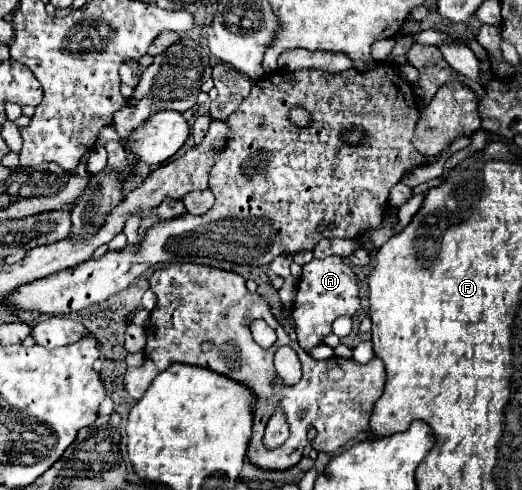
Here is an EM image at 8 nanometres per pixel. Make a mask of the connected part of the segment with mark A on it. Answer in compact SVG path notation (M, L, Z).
M340 257L312 259L302 267L302 275L298 279L296 301L292 307L292 317L296 323L298 343L304 351L314 349L322 343L324 337L332 333L332 323L338 317L354 317L360 309L360 279L352 271L352 267Z

